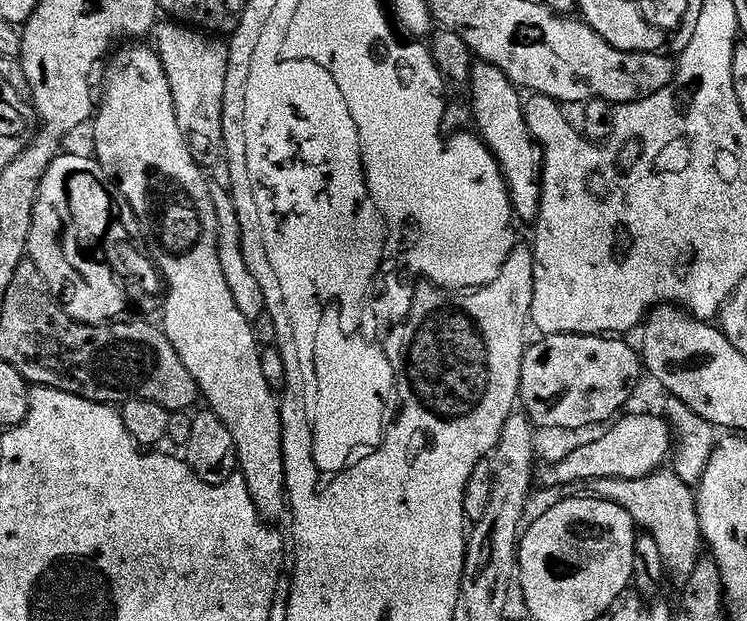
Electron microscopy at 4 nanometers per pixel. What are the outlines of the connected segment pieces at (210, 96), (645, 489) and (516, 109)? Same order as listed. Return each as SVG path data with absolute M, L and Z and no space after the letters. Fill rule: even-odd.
M179 22L164 23L155 29L154 51L160 56L166 78L170 78L178 126L188 140L188 149L196 164L205 170L219 164L221 167L224 160L224 95L229 45L223 39L213 38Z
M661 470L640 480L597 480L597 497L622 506L639 529L655 538L662 551L665 569L682 580L691 577L701 559L704 546L696 510L695 491L675 472Z
M483 62L477 63L472 71L471 88L475 131L500 163L509 194L515 199L539 199L542 191L542 152L528 128L526 104L523 99L520 101L521 89L511 84L496 68Z

